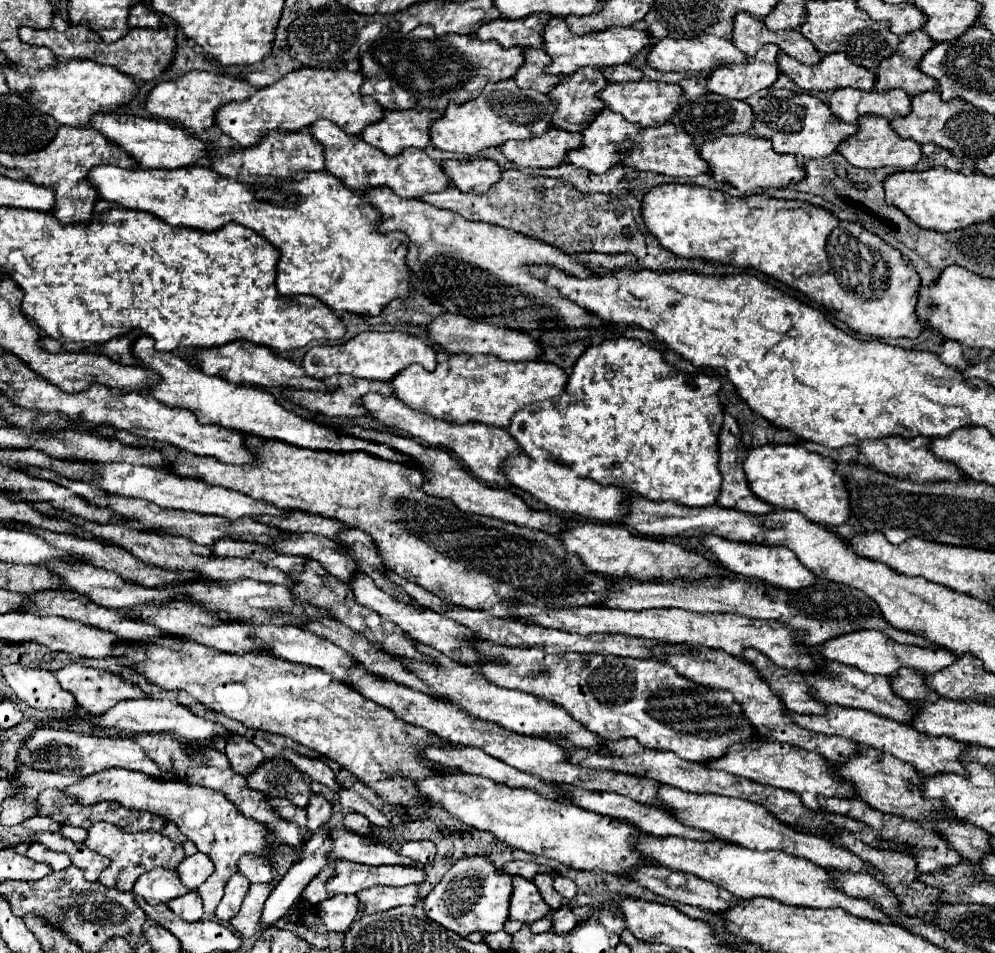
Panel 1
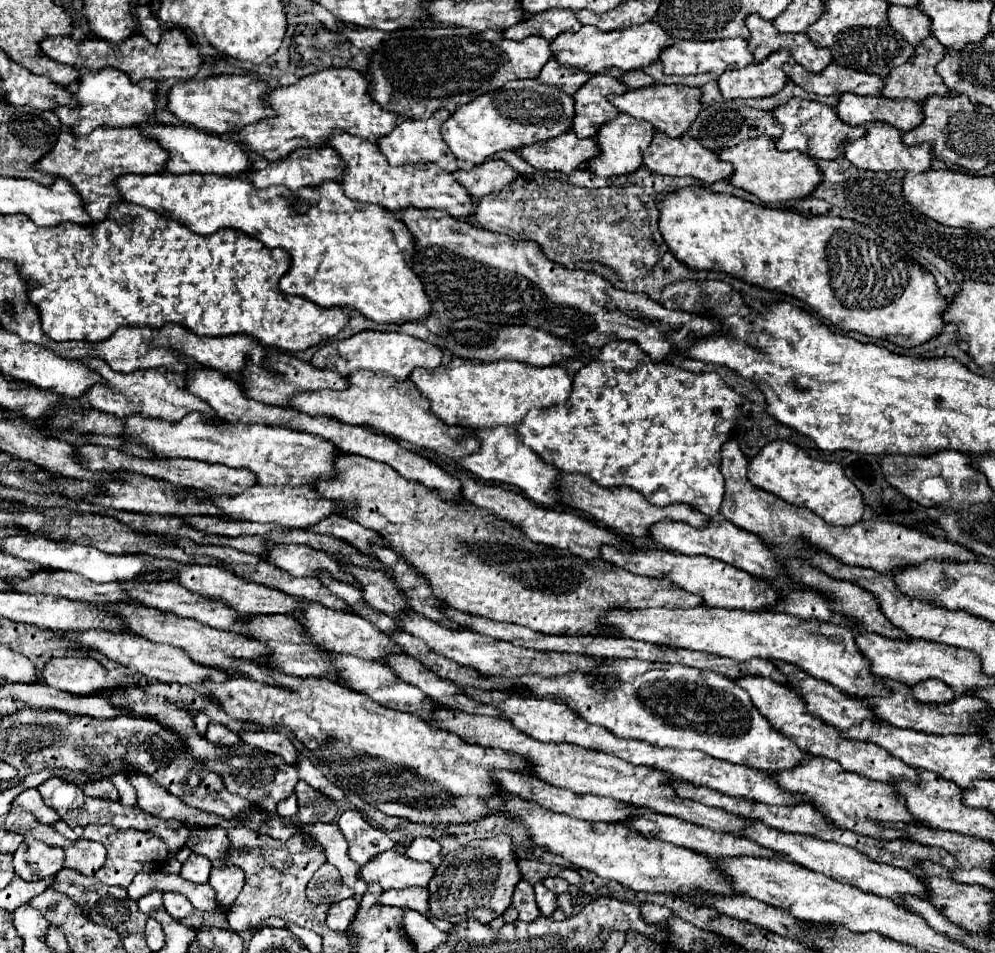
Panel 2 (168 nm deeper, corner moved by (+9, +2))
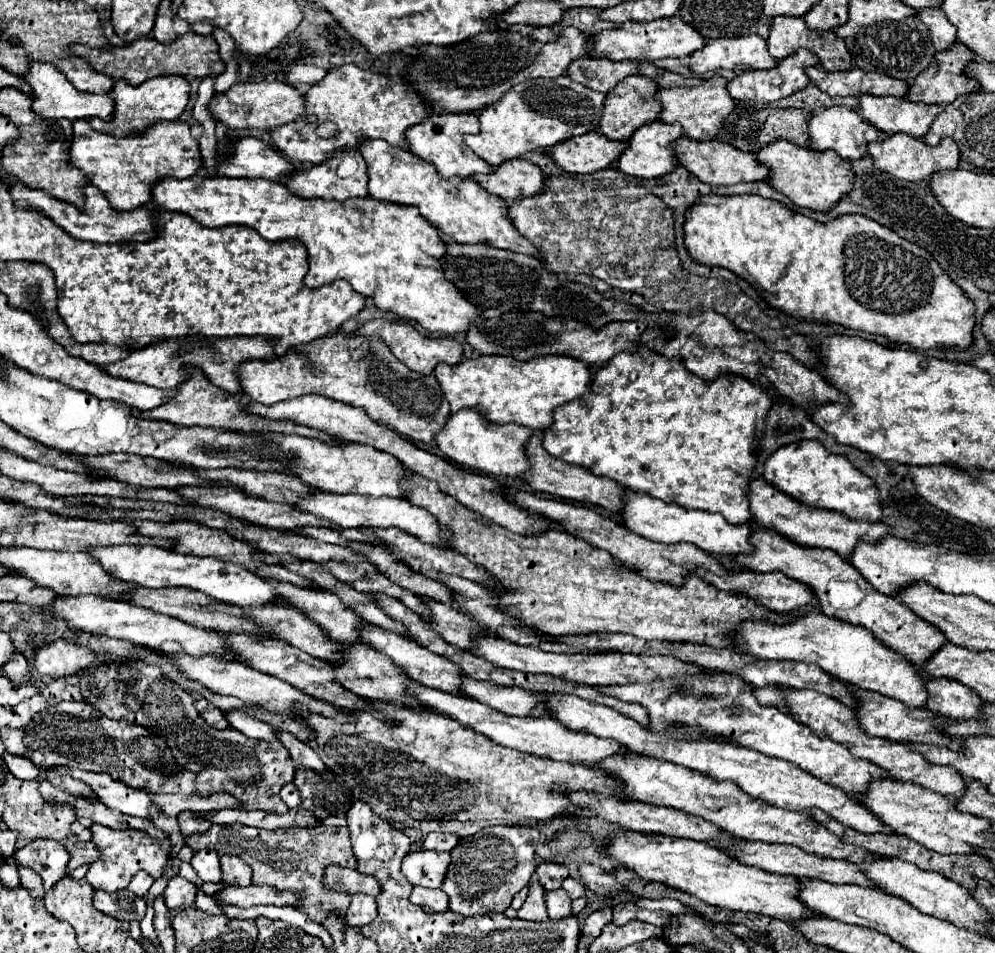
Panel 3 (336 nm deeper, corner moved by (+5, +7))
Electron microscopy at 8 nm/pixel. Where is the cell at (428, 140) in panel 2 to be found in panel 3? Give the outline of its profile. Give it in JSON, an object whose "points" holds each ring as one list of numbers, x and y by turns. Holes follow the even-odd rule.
{"points":[[445,113,445,115,431,115,427,117,423,123,413,125,411,129,405,131,405,141,407,141,407,149,411,153,415,153,419,159,433,163,437,173,441,177,469,177,473,173,489,173,493,167,487,165,485,161,481,161,481,157,477,157,463,141,465,133,477,133,479,129,479,121,473,113]]}

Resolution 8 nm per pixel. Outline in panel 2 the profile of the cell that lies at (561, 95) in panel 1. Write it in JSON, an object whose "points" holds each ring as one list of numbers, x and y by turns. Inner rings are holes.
{"points":[[595,74,573,98,575,98,575,120,573,132,579,138,595,138,599,128,605,122,611,122,619,116,619,110,613,108,609,96,625,94,627,84,611,78,609,74]]}

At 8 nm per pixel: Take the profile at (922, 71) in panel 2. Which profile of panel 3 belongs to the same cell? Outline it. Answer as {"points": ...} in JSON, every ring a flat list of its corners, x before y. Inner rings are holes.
{"points":[[953,43,949,49,945,51,939,51,931,65,927,69,923,69,911,83,909,83,909,89,907,89,907,95,905,99,907,101,915,101,915,103,933,103,933,105,949,105,955,97,959,95,967,95,967,93,973,93,973,91,979,91,977,83,969,77,963,75,963,69,967,65,967,61,973,59,973,53,961,45,961,43]]}

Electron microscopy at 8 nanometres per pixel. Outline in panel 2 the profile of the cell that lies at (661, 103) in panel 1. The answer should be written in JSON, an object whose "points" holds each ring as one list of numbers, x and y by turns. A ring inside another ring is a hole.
{"points":[[649,86,649,88,639,88,639,90,629,90,621,96,613,96,611,104,617,106,621,112,639,118,639,120,647,120,655,126,655,130,671,136,671,138,679,138,683,136,689,126,695,122,695,118,701,112,701,88,689,88,689,86]]}

